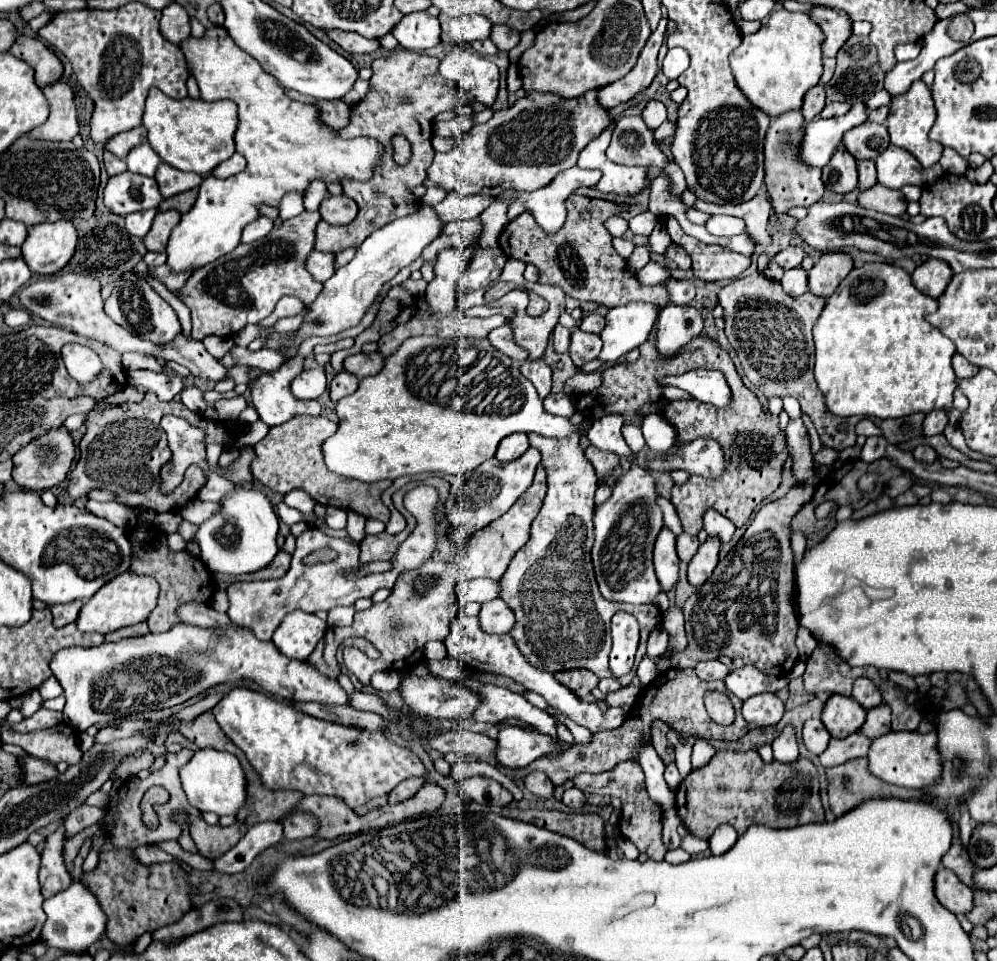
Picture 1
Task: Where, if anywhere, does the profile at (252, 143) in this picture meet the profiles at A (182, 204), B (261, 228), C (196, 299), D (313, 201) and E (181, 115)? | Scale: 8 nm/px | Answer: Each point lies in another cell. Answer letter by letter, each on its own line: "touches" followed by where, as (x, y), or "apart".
A: touches (193, 203)
B: touches (245, 225)
C: touches (213, 261)
D: touches (313, 181)
E: touches (236, 111)

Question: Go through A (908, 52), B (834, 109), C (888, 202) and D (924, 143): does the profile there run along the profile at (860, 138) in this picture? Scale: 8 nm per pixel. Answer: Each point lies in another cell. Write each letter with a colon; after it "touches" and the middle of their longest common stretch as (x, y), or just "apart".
A: apart
B: apart
C: apart
D: touches (888, 133)

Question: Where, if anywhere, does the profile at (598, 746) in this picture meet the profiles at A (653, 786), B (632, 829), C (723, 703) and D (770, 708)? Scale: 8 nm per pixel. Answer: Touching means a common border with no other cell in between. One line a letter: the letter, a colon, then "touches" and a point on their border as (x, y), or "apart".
A: touches (641, 749)
B: touches (605, 771)
C: touches (707, 711)
D: touches (743, 716)

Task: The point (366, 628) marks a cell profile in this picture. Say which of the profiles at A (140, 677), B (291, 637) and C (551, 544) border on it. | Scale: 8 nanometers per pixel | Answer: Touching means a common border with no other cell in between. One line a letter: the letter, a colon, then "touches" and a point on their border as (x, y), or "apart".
A: touches (319, 670)
B: touches (318, 642)
C: touches (531, 521)

